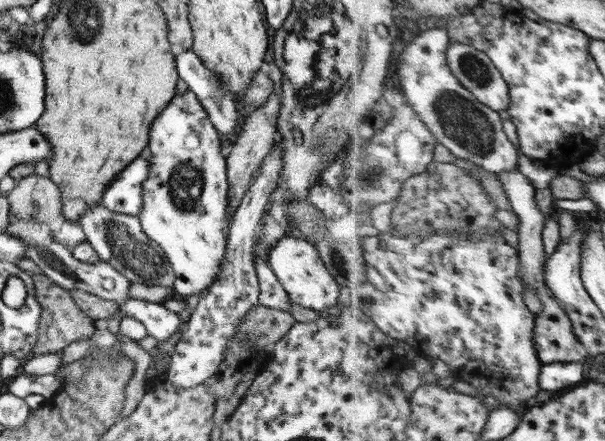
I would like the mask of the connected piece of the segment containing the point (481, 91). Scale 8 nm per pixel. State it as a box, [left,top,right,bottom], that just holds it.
[446,43,510,111]

